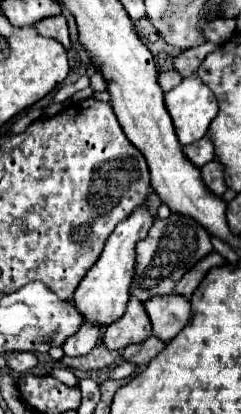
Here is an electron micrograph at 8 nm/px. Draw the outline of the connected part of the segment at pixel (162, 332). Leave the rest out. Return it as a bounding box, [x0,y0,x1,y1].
[145,294,191,342]

